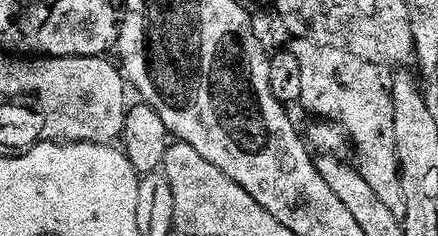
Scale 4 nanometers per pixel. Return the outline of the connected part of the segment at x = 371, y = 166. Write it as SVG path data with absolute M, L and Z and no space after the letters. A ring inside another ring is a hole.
M295 40L290 44L290 53L295 54L297 64L301 66L301 100L298 105L315 114L311 116L316 119L335 122L350 141L352 138L356 142L354 161L357 163L359 174L365 184L369 184L369 188L377 192L377 197L387 205L389 212L393 212L393 216L401 220L407 211L407 201L403 195L403 175L399 172L399 157L393 136L393 104L388 83L375 78L376 71L368 62L344 50L302 40Z

